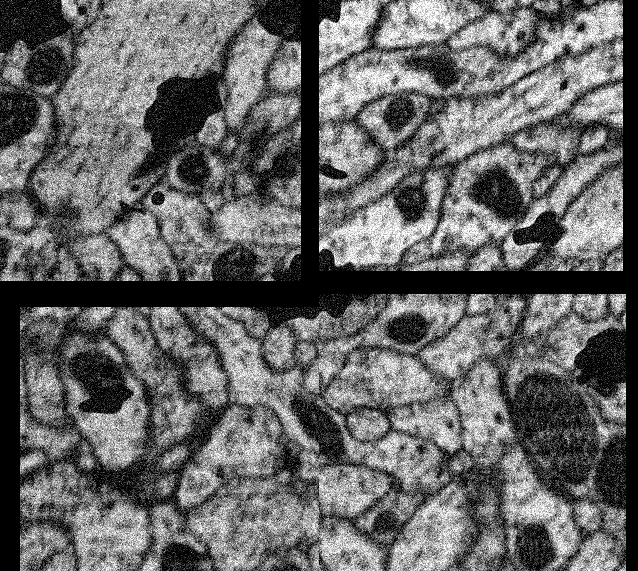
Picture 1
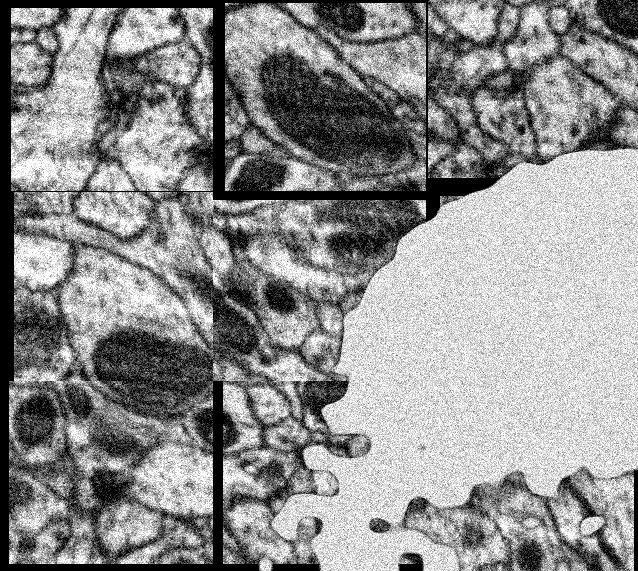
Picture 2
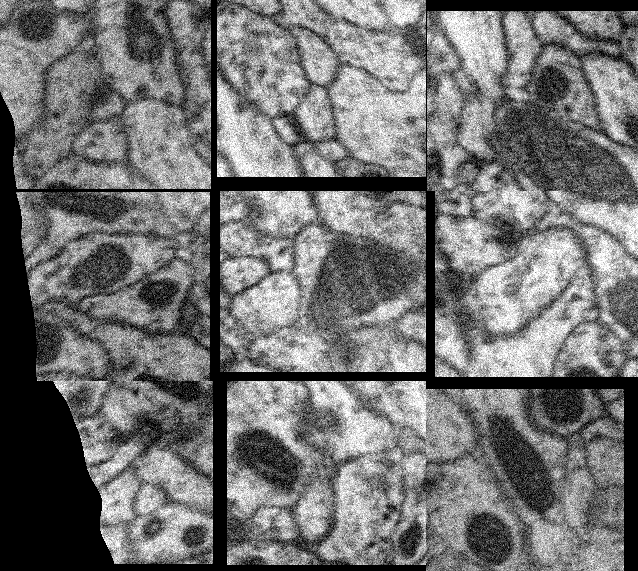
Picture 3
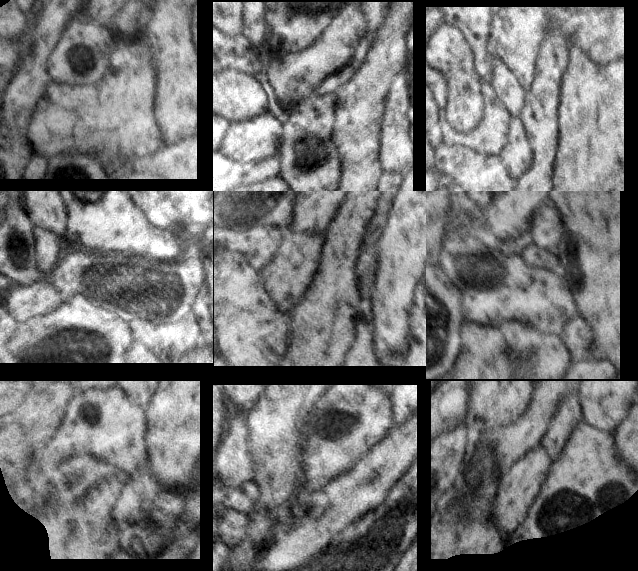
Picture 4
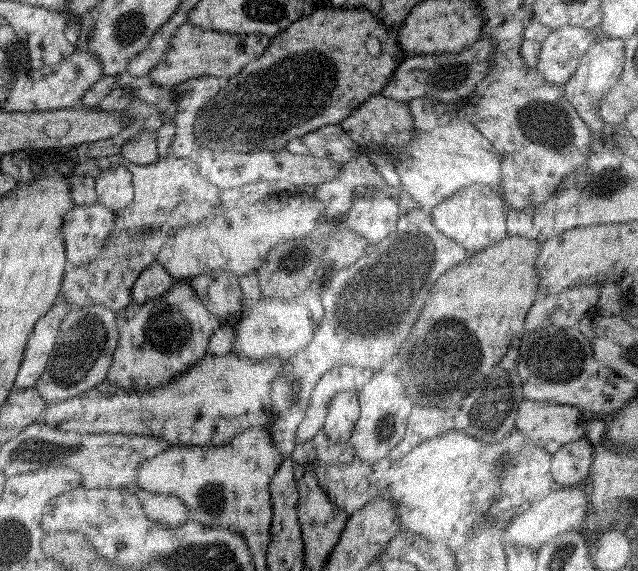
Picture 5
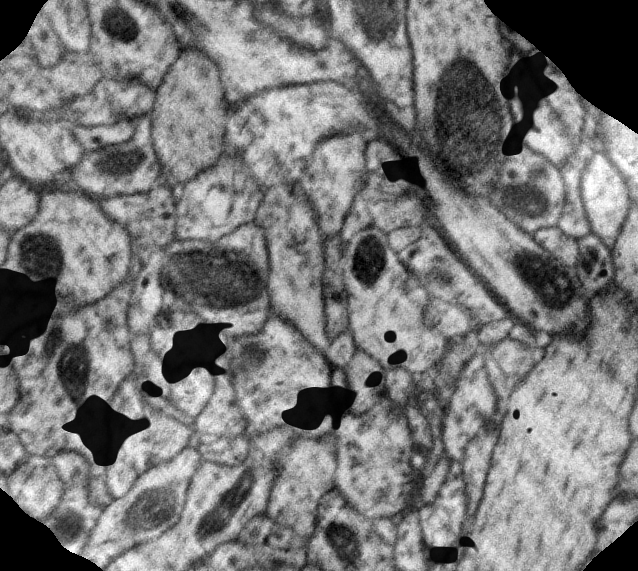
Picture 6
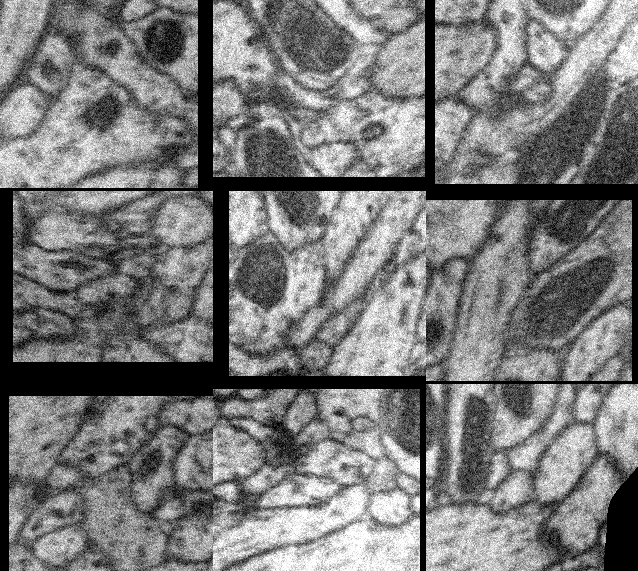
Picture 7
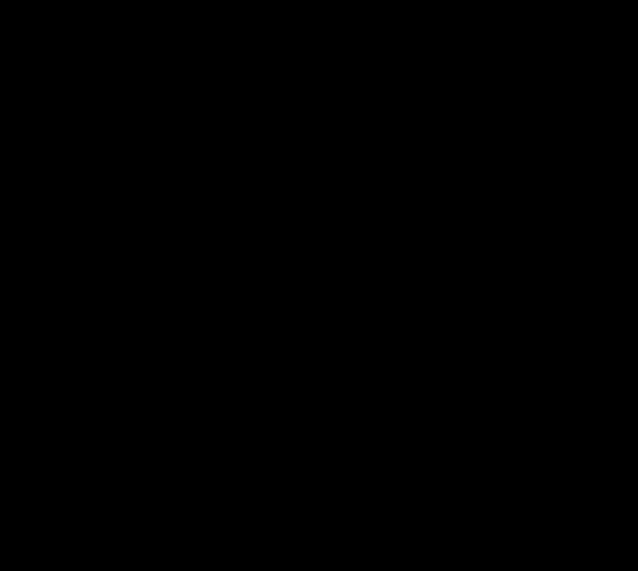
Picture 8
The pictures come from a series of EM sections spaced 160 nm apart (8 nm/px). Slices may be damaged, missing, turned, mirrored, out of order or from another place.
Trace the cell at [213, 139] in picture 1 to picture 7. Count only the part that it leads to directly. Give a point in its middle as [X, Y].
[515, 489]

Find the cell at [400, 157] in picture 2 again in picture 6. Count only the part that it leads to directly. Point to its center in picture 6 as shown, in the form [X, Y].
[464, 123]

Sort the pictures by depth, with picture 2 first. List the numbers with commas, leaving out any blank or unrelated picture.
2, 5, 3, 6, 7, 4, 1

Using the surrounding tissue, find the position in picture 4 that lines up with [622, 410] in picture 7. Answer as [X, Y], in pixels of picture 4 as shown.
[599, 464]

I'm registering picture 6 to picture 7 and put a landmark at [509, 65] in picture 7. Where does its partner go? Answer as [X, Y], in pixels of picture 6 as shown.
[233, 27]

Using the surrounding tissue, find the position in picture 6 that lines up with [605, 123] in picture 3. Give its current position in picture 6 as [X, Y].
[529, 144]

